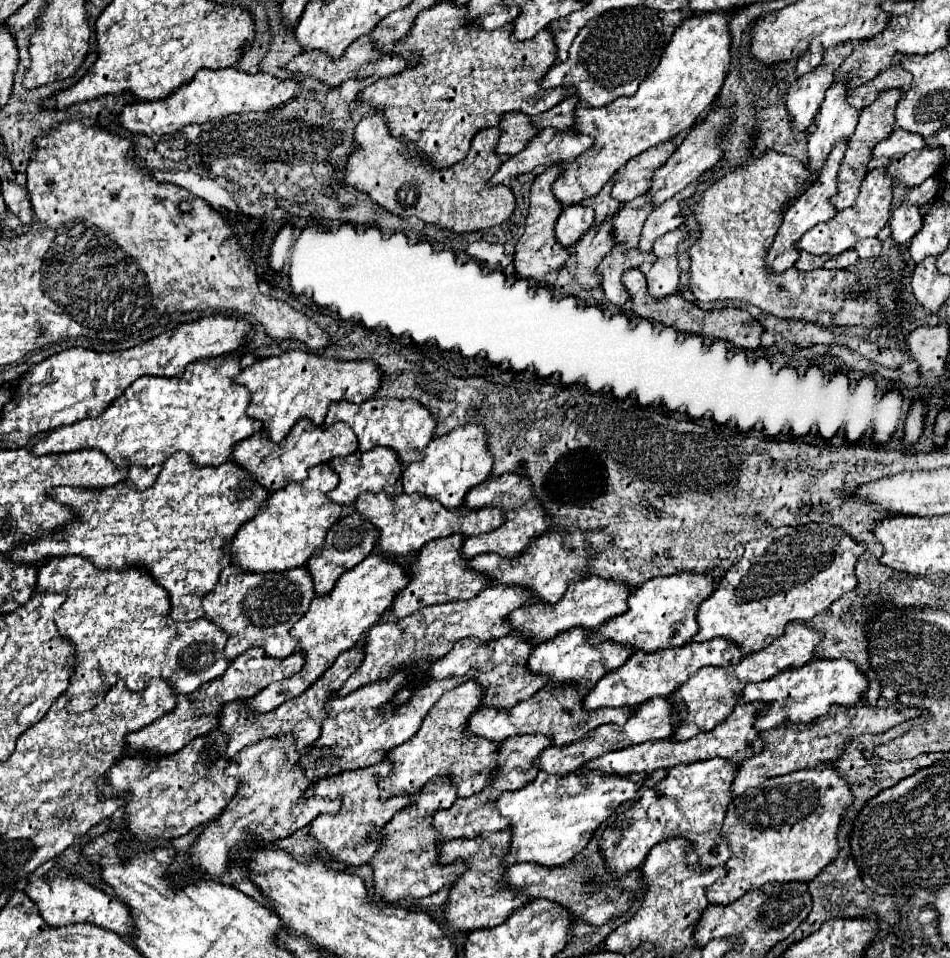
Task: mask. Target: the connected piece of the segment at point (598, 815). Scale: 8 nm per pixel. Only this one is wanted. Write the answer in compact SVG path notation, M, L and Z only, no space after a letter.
M579 770L571 772L569 776L551 776L545 772L539 772L533 782L529 782L521 790L511 790L503 792L493 806L501 812L501 816L511 816L511 846L507 854L503 856L505 866L513 866L517 862L535 862L545 868L555 868L567 864L577 852L581 852L591 834L599 828L599 824L613 814L613 810L635 796L635 792L641 788L643 776L609 776L601 772L589 772L587 774L587 784L583 786L579 780Z

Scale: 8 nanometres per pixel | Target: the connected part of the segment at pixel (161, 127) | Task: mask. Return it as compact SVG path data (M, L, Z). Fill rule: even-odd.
M237 68L223 70L199 70L189 86L179 88L173 96L161 102L133 102L123 106L123 110L115 116L115 122L129 130L131 134L145 134L153 142L157 142L165 134L179 132L189 124L205 124L219 120L229 114L245 114L245 112L261 112L273 110L285 104L289 98L295 98L299 86L293 80L279 80L271 74L247 74Z

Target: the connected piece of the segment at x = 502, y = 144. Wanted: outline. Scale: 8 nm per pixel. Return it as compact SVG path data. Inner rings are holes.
M507 112L499 120L501 136L497 140L497 156L507 158L515 152L521 152L521 148L527 146L527 142L537 134L537 130L531 126L529 116L523 112Z

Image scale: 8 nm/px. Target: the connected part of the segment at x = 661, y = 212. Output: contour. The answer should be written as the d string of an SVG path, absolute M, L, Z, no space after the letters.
M699 178L699 180L693 182L693 184L689 184L689 186L687 186L685 190L681 190L677 196L665 200L659 208L655 208L655 210L649 214L649 218L647 218L647 222L645 222L643 230L641 230L641 238L639 238L637 250L641 250L643 254L645 254L645 252L651 252L651 246L653 246L653 242L655 242L659 236L663 236L663 234L667 234L667 232L671 232L671 230L675 230L675 228L681 226L681 222L683 222L683 216L681 216L681 212L683 212L683 200L689 198L689 196L695 192L695 188L697 188L697 184L699 184L701 180L703 180L703 178Z

